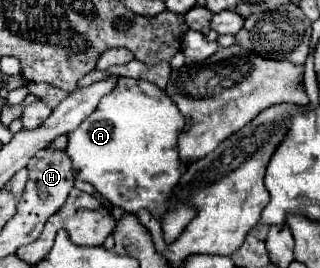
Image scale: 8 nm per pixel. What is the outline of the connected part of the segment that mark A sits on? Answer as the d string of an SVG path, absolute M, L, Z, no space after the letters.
M122 78L116 90L102 98L98 108L72 132L68 132L66 154L72 160L72 170L78 180L90 182L102 196L106 196L116 206L122 206L126 212L140 210L142 206L150 206L158 210L158 206L166 204L170 198L170 190L178 184L178 178L184 174L186 166L178 162L178 130L182 130L182 114L174 102L152 82Z

